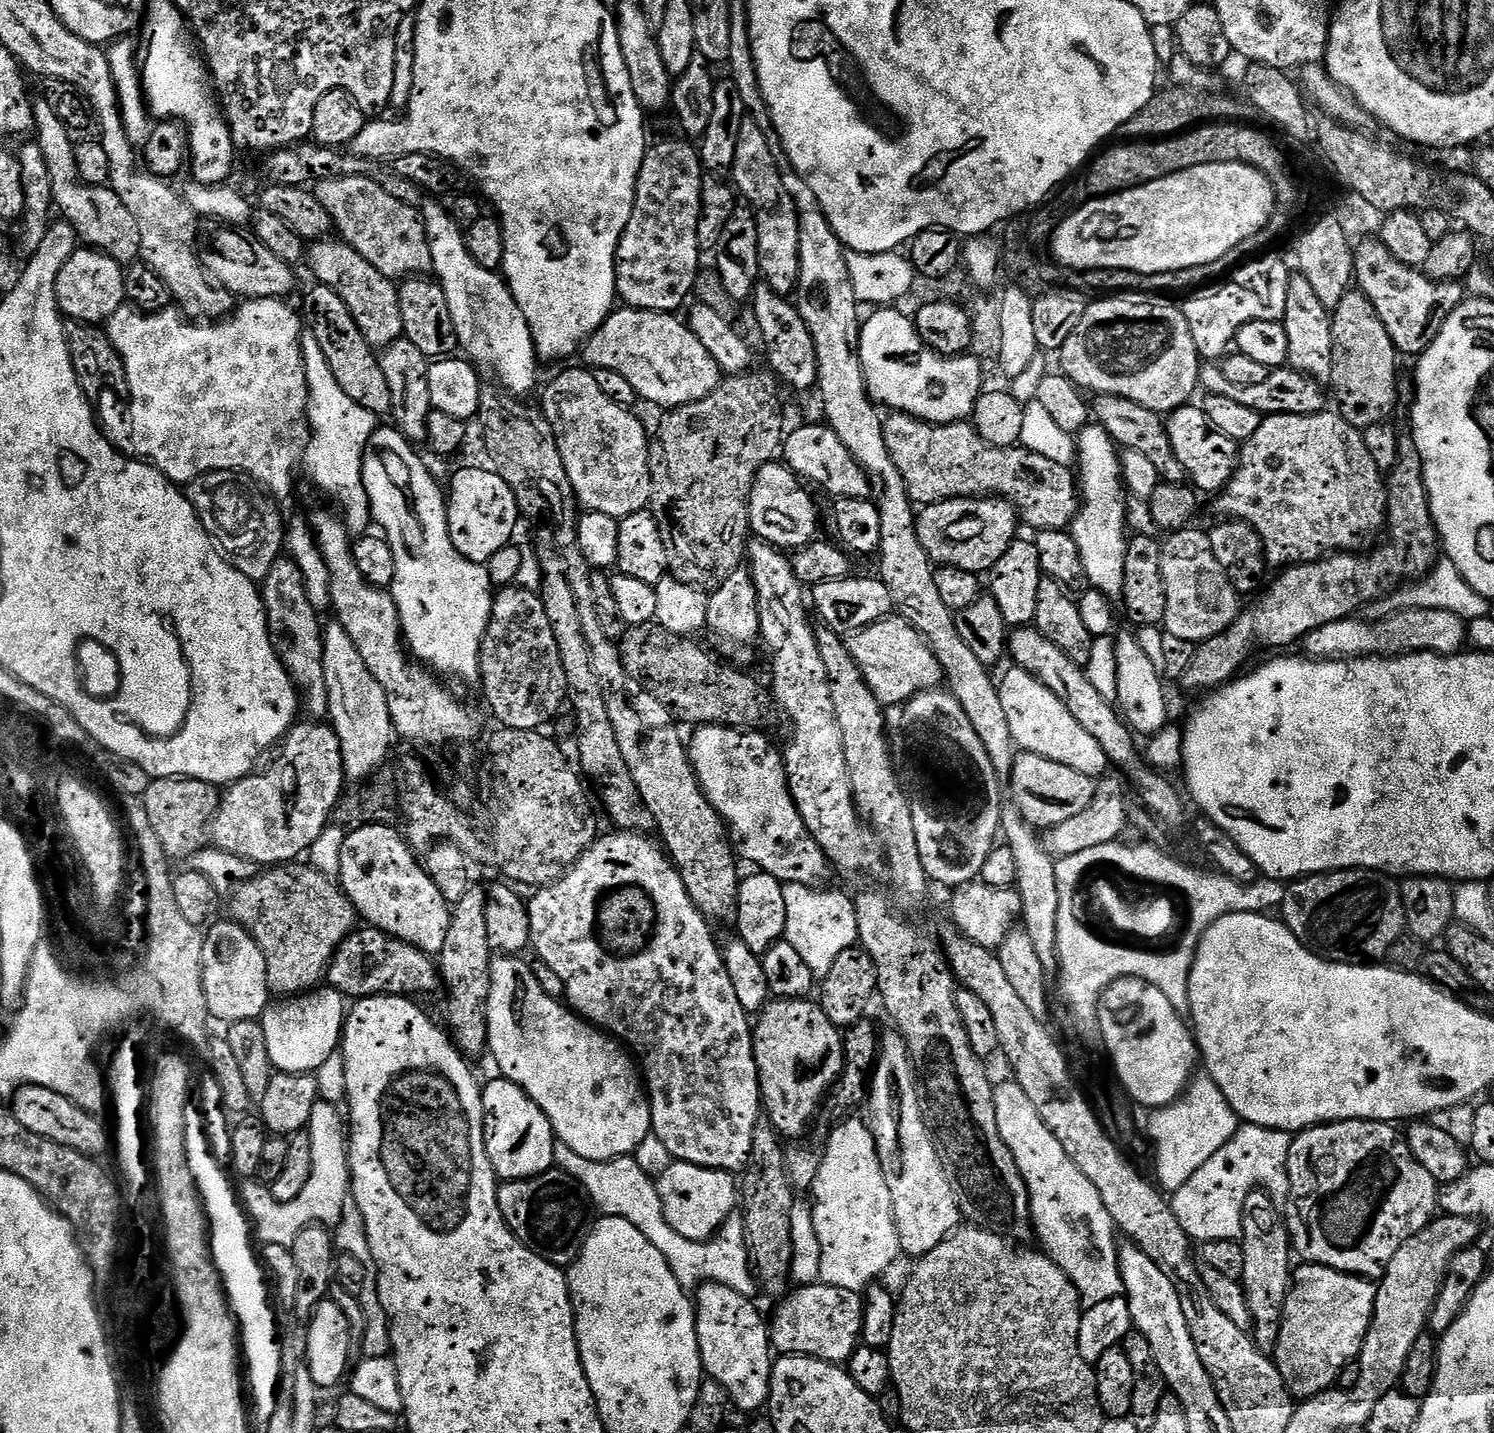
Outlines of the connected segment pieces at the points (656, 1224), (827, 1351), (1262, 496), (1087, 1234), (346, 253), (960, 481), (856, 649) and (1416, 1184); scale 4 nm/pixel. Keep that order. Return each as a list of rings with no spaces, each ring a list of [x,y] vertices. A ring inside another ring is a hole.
[[[558,1140],[554,1146],[553,1165],[579,1181],[591,1205],[595,1209],[597,1207],[601,1215],[622,1217],[632,1226],[637,1226],[638,1230],[645,1234],[646,1240],[657,1247],[658,1252],[666,1258],[674,1278],[677,1278],[686,1290],[711,1282],[730,1286],[732,1290],[737,1290],[749,1298],[754,1296],[756,1278],[751,1270],[745,1246],[744,1222],[739,1215],[729,1216],[711,1240],[683,1238],[682,1234],[678,1234],[665,1222],[655,1195],[655,1181],[637,1166],[635,1157],[620,1157],[606,1161],[590,1160],[575,1154],[570,1146]]]
[[[819,1282],[812,1285],[806,1285],[804,1287],[797,1287],[797,1292],[792,1292],[780,1305],[776,1308],[776,1313],[770,1316],[770,1343],[777,1353],[786,1356],[809,1356],[815,1360],[824,1360],[827,1364],[839,1364],[843,1365],[854,1354],[854,1350],[860,1347],[862,1343],[862,1337],[864,1334],[864,1297],[860,1292],[854,1290],[846,1290],[845,1288],[832,1288],[828,1284]]]
[[[1325,410],[1318,414],[1278,414],[1263,417],[1254,438],[1243,441],[1238,452],[1236,469],[1230,482],[1215,497],[1216,508],[1224,518],[1241,520],[1251,526],[1264,542],[1264,554],[1269,565],[1291,566],[1293,564],[1308,564],[1312,560],[1321,559],[1339,550],[1348,554],[1353,551],[1352,536],[1372,536],[1383,529],[1386,524],[1386,476],[1374,466],[1374,458],[1370,458],[1370,450],[1366,450],[1363,431],[1341,418],[1339,411]]]
[[[1005,1078],[1001,1084],[999,1081],[993,1087],[992,1101],[998,1118],[998,1134],[1002,1134],[1002,1142],[1010,1146],[1010,1154],[1014,1154],[1014,1162],[1018,1162],[1018,1170],[1022,1170],[1022,1178],[1028,1187],[1028,1209],[1032,1211],[1034,1236],[1044,1243],[1043,1251],[1068,1275],[1070,1282],[1074,1282],[1085,1305],[1091,1306],[1115,1296],[1123,1296],[1118,1229],[1112,1223],[1106,1206],[1102,1206],[1102,1198],[1098,1198],[1098,1190],[1094,1190],[1090,1178],[1086,1178],[1086,1174],[1082,1174],[1082,1170],[1078,1170],[1078,1166],[1070,1162],[1070,1154],[1062,1150],[1062,1142],[1058,1142],[1054,1134],[1050,1134],[1050,1126],[1042,1122],[1038,1110],[1034,1110],[1030,1098],[1026,1098],[1022,1086],[1018,1086],[1015,1080]]]
[[[321,238],[307,249],[306,264],[312,267],[319,283],[336,289],[342,302],[346,302],[354,322],[358,322],[358,330],[362,330],[366,342],[373,350],[388,348],[395,340],[403,337],[399,287],[388,276],[374,270],[374,266],[370,266],[370,262],[366,262],[358,250],[339,238]]]
[[[904,412],[885,415],[883,422],[886,450],[908,487],[908,496],[913,505],[937,504],[959,496],[999,496],[1016,505],[1019,519],[1023,523],[1025,520],[1032,530],[1067,529],[1076,517],[1076,510],[1080,507],[1078,480],[1067,464],[1050,462],[1050,458],[1042,458],[1042,454],[1034,454],[1023,446],[996,448],[985,442],[968,422],[929,424],[926,420],[918,420]]]
[[[899,614],[866,626],[861,632],[855,633],[847,645],[848,652],[862,670],[864,681],[885,706],[904,706],[920,692],[941,687],[942,673],[938,658],[923,634]]]
[[[1334,1120],[1331,1124],[1317,1124],[1314,1128],[1305,1128],[1293,1139],[1288,1155],[1288,1199],[1286,1201],[1286,1223],[1288,1235],[1292,1241],[1295,1255],[1301,1261],[1310,1264],[1321,1264],[1332,1267],[1336,1271],[1350,1275],[1365,1277],[1376,1282],[1383,1277],[1386,1266],[1390,1266],[1390,1258],[1398,1254],[1398,1250],[1414,1234],[1418,1234],[1438,1212],[1438,1185],[1429,1172],[1414,1158],[1407,1139],[1395,1132],[1391,1123],[1383,1120]]]

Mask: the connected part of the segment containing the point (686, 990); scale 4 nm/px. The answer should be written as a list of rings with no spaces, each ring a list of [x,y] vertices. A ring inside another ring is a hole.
[[[617,831],[615,835],[601,835],[560,879],[544,885],[533,895],[536,896],[533,900],[527,901],[532,935],[531,947],[536,948],[535,955],[547,962],[550,970],[558,974],[558,978],[562,978],[567,1003],[583,1019],[605,1033],[611,1034],[617,1041],[623,1042],[637,1057],[644,1056],[642,1079],[652,1105],[651,1135],[656,1136],[658,1142],[662,1142],[665,1153],[673,1161],[682,1164],[713,1168],[719,1172],[743,1173],[752,1160],[754,1126],[762,1118],[759,1070],[755,1064],[752,1045],[754,1024],[750,1019],[750,1013],[742,1010],[742,1002],[738,1002],[734,985],[730,983],[730,974],[726,974],[721,945],[719,943],[716,945],[709,921],[705,920],[703,914],[696,909],[690,894],[686,894],[686,886],[667,851],[655,839],[652,841],[653,837],[648,834]]]

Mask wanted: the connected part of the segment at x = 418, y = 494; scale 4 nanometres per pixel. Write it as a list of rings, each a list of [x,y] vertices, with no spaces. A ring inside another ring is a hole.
[[[377,427],[367,450],[364,451],[362,470],[372,520],[384,527],[383,535],[394,550],[396,569],[390,591],[400,615],[402,640],[407,651],[433,673],[441,677],[457,676],[460,680],[476,682],[480,678],[480,647],[492,617],[494,585],[485,565],[472,564],[465,556],[458,554],[448,529],[445,489],[436,485],[436,480],[428,473],[423,458],[412,448],[415,448],[413,441],[407,440],[399,428]]]

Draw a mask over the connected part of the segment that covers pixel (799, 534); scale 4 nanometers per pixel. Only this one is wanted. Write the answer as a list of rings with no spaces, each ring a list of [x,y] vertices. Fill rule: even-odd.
[[[773,462],[762,466],[752,483],[748,503],[748,522],[751,531],[768,544],[775,544],[781,550],[804,548],[817,539],[816,504],[807,492],[799,476],[783,463]]]

